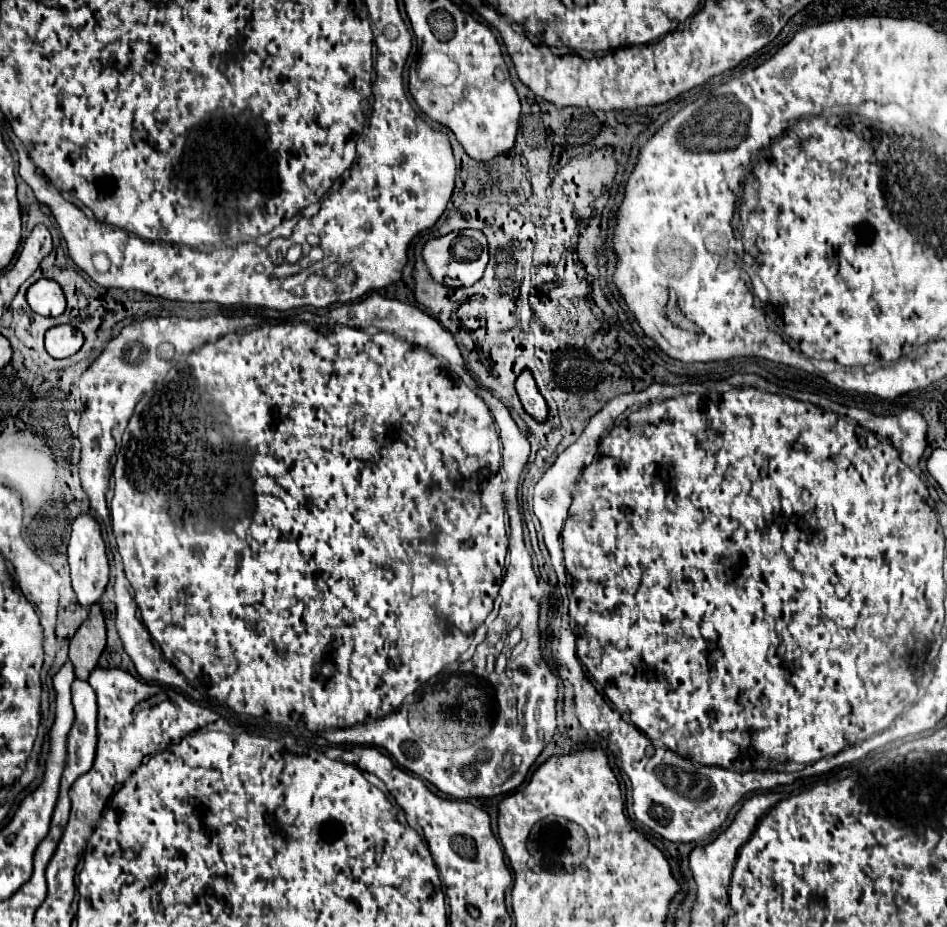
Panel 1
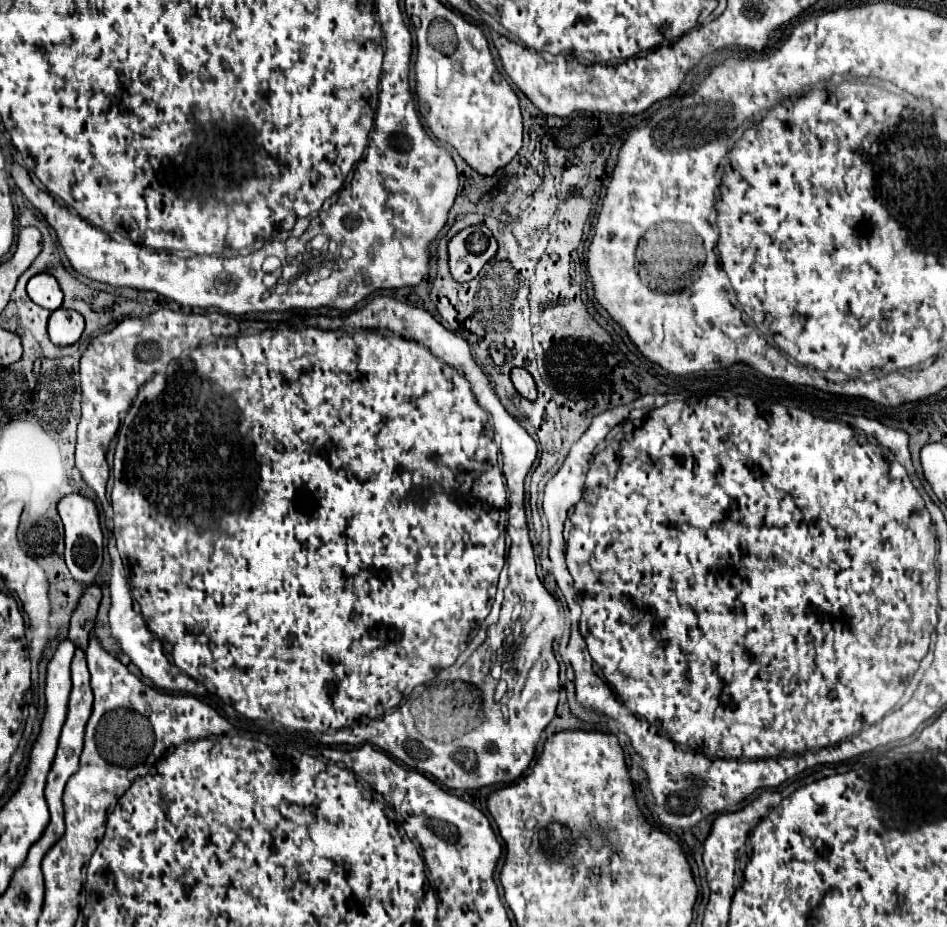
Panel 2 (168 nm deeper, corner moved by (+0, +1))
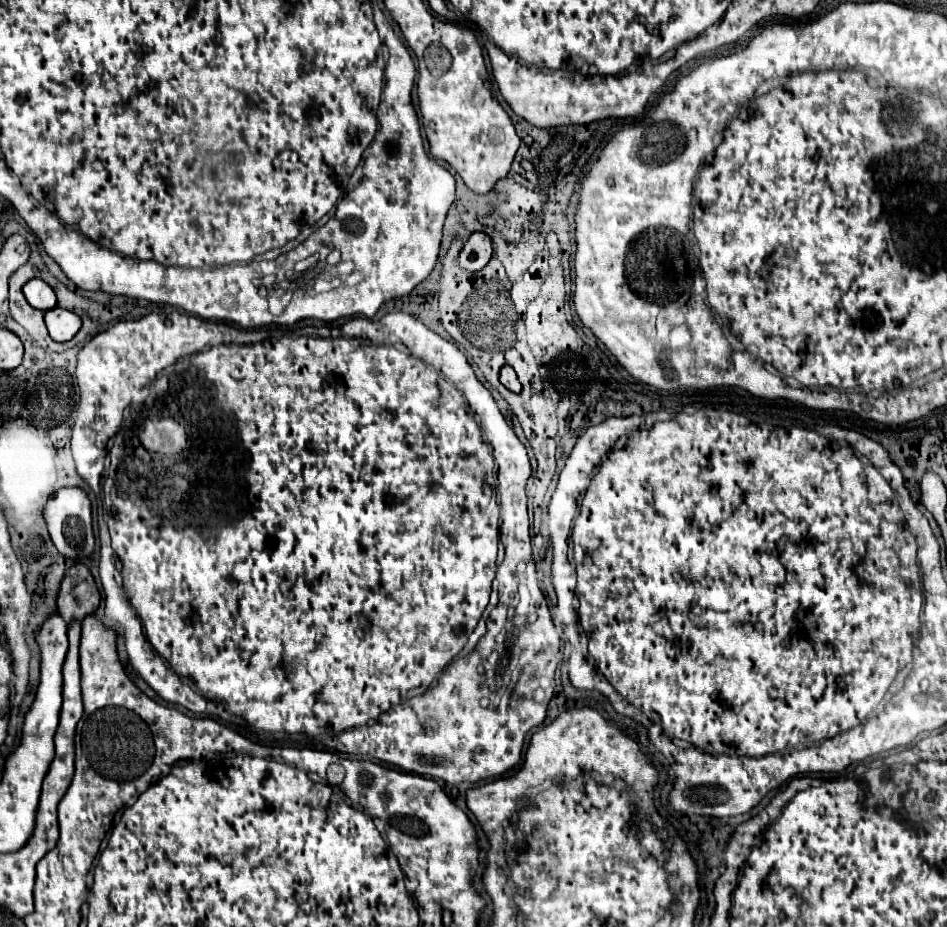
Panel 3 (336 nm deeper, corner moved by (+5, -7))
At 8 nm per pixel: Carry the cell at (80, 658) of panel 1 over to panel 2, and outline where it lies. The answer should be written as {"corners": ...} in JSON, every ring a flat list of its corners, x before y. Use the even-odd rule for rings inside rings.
{"corners":[[91,584,91,588,85,588,85,592,79,598,79,604,71,616,71,628,69,628,69,638,79,646,87,648,89,632,95,626,95,614,101,602,101,588,97,584]]}

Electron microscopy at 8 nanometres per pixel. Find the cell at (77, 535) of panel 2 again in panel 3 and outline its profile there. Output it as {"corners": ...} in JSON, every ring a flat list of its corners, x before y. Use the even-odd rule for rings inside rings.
{"corners":[[62,488,50,496,44,508,44,518,48,524,48,532,52,536,58,552,74,562,80,558,90,558,94,552,94,532,92,532,92,508,84,490,80,488]]}

